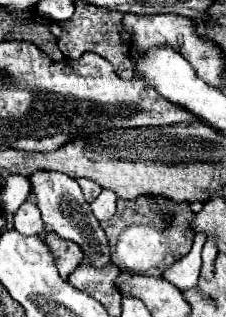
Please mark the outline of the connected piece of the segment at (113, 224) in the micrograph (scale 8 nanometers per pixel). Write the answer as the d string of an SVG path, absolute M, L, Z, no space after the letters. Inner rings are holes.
M161 197L117 201L117 213L101 223L109 239L111 261L129 275L163 277L163 273L175 261L185 257L193 245L193 235L189 231L191 215L187 203L173 203Z

